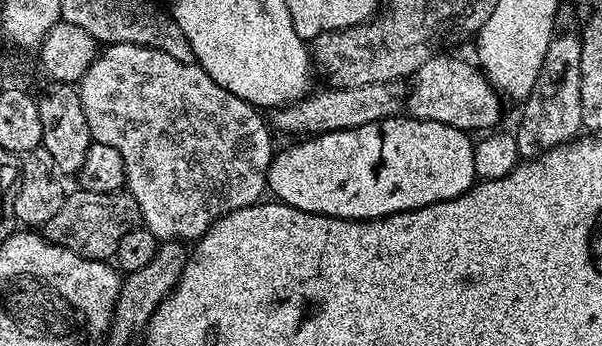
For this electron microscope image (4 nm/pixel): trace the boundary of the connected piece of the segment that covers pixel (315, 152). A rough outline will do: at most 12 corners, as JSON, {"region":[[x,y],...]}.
{"region":[[382,118],[271,157],[277,201],[368,222],[458,198],[474,142]]}

